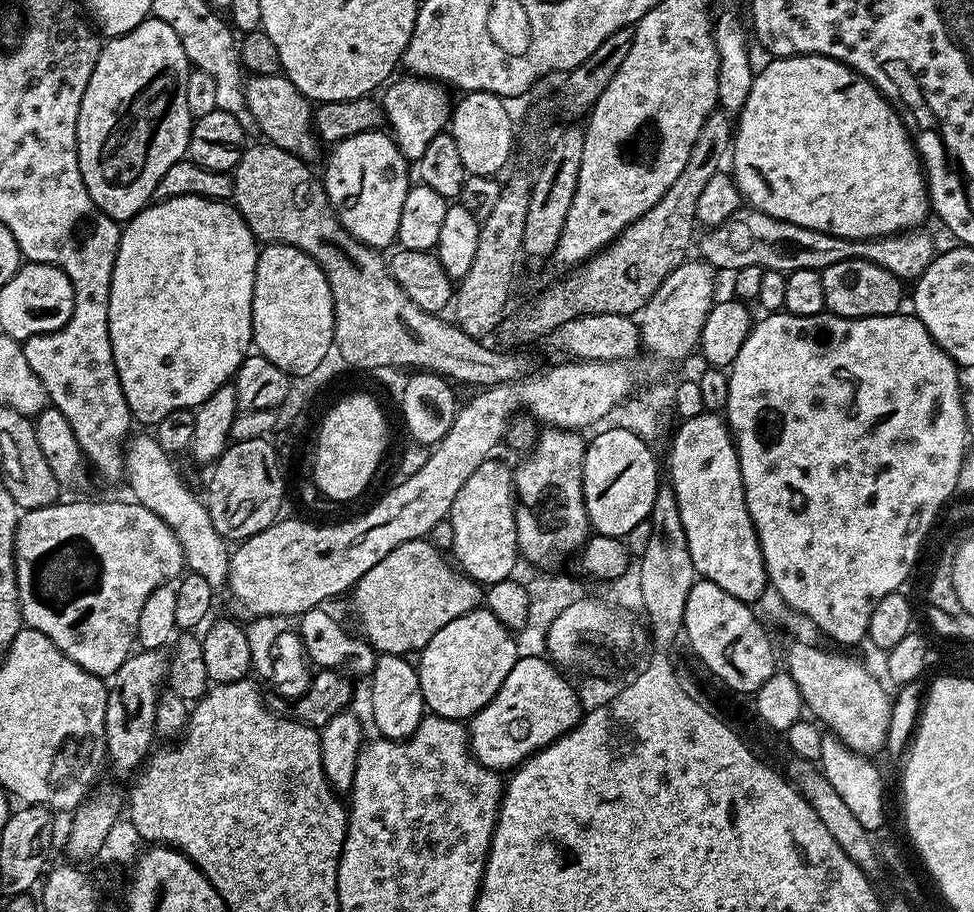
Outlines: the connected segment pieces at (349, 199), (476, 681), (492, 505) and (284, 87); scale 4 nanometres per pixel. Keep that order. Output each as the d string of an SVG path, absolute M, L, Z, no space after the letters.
M375 130L355 134L340 141L333 147L328 156L328 165L322 171L322 183L328 201L332 209L336 211L336 217L342 222L342 226L354 238L358 238L363 244L377 250L384 250L388 243L393 243L398 234L398 218L402 218L402 202L406 202L406 194L410 187L408 180L408 168L410 162L398 150L396 141L384 130Z
M481 606L462 614L462 618L454 618L430 638L425 648L421 648L422 664L418 669L421 682L424 707L431 715L441 716L447 720L471 721L498 694L502 682L506 682L506 674L514 670L516 661L516 639L513 629L505 626L487 606Z
M496 459L484 460L482 466L478 466L470 478L466 478L447 518L454 526L454 542L450 552L456 555L455 563L459 571L481 586L509 579L518 565L513 469Z
M252 76L244 84L246 104L257 122L258 131L269 144L293 152L301 160L315 161L318 137L313 129L313 105L287 76Z

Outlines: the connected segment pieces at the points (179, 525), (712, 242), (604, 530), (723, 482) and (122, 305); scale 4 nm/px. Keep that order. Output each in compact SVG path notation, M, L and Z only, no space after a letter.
M129 435L124 445L124 474L126 484L132 487L135 503L146 506L146 510L154 510L170 530L178 538L184 551L184 562L188 572L197 572L210 582L210 586L220 590L228 582L228 563L230 548L224 536L214 530L214 522L210 522L207 503L200 500L188 489L178 469L172 465L173 457L157 442L155 435Z
M741 206L726 222L707 229L703 234L705 236L700 236L698 240L703 263L716 270L725 268L728 274L734 274L746 266L758 266L769 272L785 274L794 270L821 273L826 266L834 266L838 262L865 260L874 262L874 266L882 266L882 270L890 270L890 274L894 274L901 282L915 282L938 255L938 247L924 230L895 232L893 236L876 236L872 240L847 240L822 230L810 230L806 226L774 218L747 206Z
M605 427L605 432L597 434L593 440L587 441L584 449L584 465L582 466L582 494L586 502L586 514L589 525L599 535L618 536L623 538L648 518L650 510L654 506L654 498L658 487L656 480L656 456L648 449L649 441L630 430Z
M706 411L679 426L668 448L668 472L672 475L670 483L682 514L682 526L686 526L686 542L696 575L722 586L734 598L753 602L769 587L768 571L746 506L732 434L719 415Z
M183 196L149 203L123 225L120 234L120 245L114 262L114 274L110 282L110 342L114 354L114 366L124 391L128 408L137 421L149 426L160 423L166 414L177 412L183 408L194 410L214 390L229 383L240 369L241 362L249 355L252 342L252 295L254 294L254 274L256 273L256 257L258 241L253 236L246 222L231 203L222 200L207 200L201 196Z

